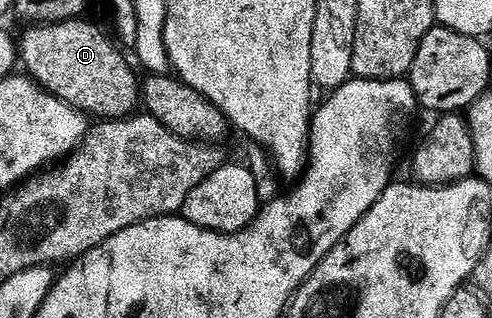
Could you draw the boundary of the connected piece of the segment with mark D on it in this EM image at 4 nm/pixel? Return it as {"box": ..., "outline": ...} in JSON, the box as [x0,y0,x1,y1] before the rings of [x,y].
{"box":[17,18,141,119],"outline":[[[86,18],[67,19],[63,23],[41,23],[28,26],[27,32],[17,43],[17,55],[27,66],[26,74],[34,79],[40,87],[46,88],[58,96],[63,102],[71,104],[74,108],[93,109],[108,114],[108,118],[122,119],[130,116],[141,103],[141,79],[135,76],[136,68],[127,64],[124,52],[117,46],[116,40],[111,39],[95,23],[86,23]]]}

